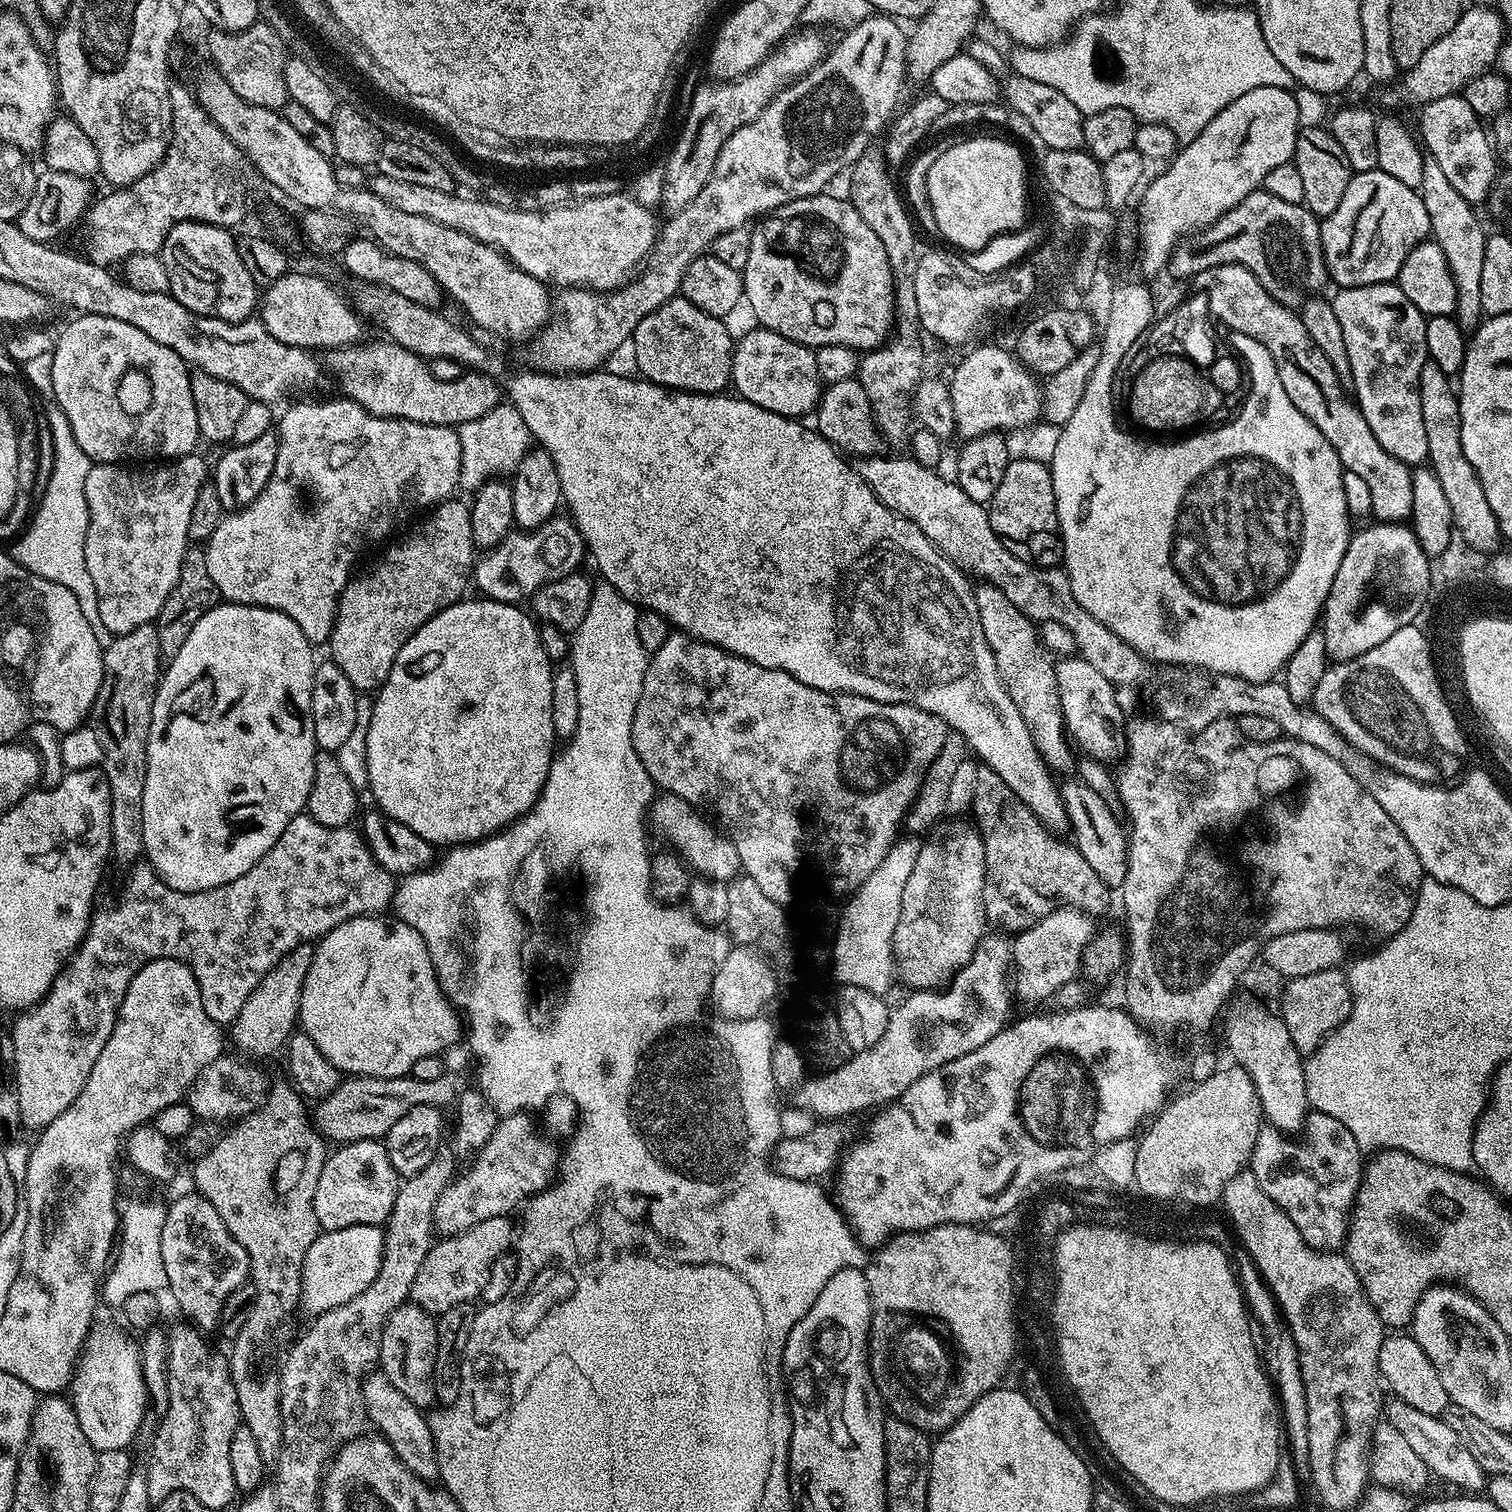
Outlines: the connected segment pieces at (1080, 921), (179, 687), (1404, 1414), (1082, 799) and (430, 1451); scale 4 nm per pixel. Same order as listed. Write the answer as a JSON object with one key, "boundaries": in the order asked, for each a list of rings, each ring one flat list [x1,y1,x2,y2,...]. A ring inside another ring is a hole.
{"boundaries":[[[1059,908,1042,918,1032,928,1026,928,1012,940,1014,996,1020,1000,1048,1000,1059,988,1064,988,1081,975,1084,948,1098,932,1093,917,1077,908]],[[218,602,198,622,194,630,182,642,182,650,167,661,163,669,160,684,156,687,154,710,150,718,150,738,148,739,148,765,146,766,146,786,142,794,142,838,144,856,151,864,160,881,179,892,205,892,234,878,242,878,282,838,282,830,290,826,296,816,305,811,308,795,314,782,314,762,317,746,314,738,314,718,312,717,312,691,317,657,312,657,313,645,308,643,306,634,298,630,298,622,273,608]],[[1392,1398,1386,1404,1386,1420,1394,1426,1394,1430,1398,1430,1398,1434,1402,1434,1402,1438,1406,1438,1406,1443,1413,1448,1414,1454,1418,1454,1418,1458,1422,1458,1435,1479,1437,1476,1440,1480,1446,1480,1456,1487,1453,1489,1463,1490,1468,1494,1485,1491,1486,1474,1478,1466,1478,1462,1474,1462,1474,1454,1470,1454,1458,1430,1454,1430,1447,1419,1422,1414,1422,1410,1414,1410,1414,1406,1406,1406,1406,1402]],[[1079,778,1063,781,1060,784,1060,793,1066,806,1066,814,1070,825,1070,836,1074,841,1077,852,1086,858,1086,863,1092,867,1094,874,1102,878,1102,882,1108,885,1109,889,1116,890,1121,887,1126,878,1126,866,1128,865,1128,838,1125,825,1120,825,1117,813,1102,802,1090,786,1086,786,1084,781],[1076,839,1076,840,1075,840]],[[379,1370,369,1371,364,1378,362,1386,362,1398,368,1411,368,1420,377,1433,390,1442,394,1454,399,1460,412,1471,415,1476,423,1480,432,1482,440,1475,438,1458,436,1457,436,1447,432,1431,428,1425,428,1416,402,1390,394,1387,394,1382,386,1378]]]}

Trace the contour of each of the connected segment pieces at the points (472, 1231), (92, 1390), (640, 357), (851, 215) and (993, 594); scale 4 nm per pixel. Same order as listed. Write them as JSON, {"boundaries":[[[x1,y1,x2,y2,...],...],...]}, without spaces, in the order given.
{"boundaries":[[[508,1216,486,1218,486,1222,478,1222,457,1236,437,1239,414,1278,411,1303,433,1314,450,1310,450,1306,472,1304,486,1286,486,1278,490,1278,490,1266,513,1247,514,1228,512,1232,510,1221]],[[93,1323,70,1385,70,1399,78,1426,82,1426,82,1434,86,1434,90,1446,97,1452,127,1449,136,1432,138,1436,141,1431,149,1406,146,1382,142,1378,140,1344,132,1341,127,1336,129,1333,119,1326]],[[677,294,668,300,658,310,646,314,642,322,632,332,630,349,636,355,636,364,640,367,639,375,652,384,662,384,669,390,682,392,706,392,720,394,732,383,732,349,734,336,728,333,728,328,719,316,711,316,698,306,694,306,683,296]],[[817,194,807,196,801,200,791,200,788,204,783,204,775,212,765,215,762,222,757,223,756,229,751,229,748,241,750,242,750,258,746,258,746,266,743,270,744,278,744,300,746,308,756,315,755,323,761,328,769,328,794,342,804,344,813,350,831,344,841,344,847,348,857,350,871,350,880,347,889,339,894,328,896,319,896,279,892,276,890,262,886,258,886,246,882,246,882,238,862,222,862,214,847,199,839,200,836,196,829,194]],[[977,583,974,591,978,622,982,622,982,634,986,634,986,642,994,654,998,674,1010,698,1014,698,1014,706,1018,706,1018,714,1022,714,1026,730,1030,730,1030,738,1034,738,1038,754,1048,763,1050,769,1057,773,1066,771,1072,764,1074,748,1064,726,1056,666,1053,657,1044,647,1037,625,993,584]]]}

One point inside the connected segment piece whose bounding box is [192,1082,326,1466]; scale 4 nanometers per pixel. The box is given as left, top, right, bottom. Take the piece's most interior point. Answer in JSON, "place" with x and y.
{"place":[261,1175]}

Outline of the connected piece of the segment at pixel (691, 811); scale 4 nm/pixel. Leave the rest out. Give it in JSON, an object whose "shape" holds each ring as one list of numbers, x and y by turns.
{"shape":[[667,794,657,795,653,799,652,807,648,809,646,820,651,831,653,833,656,831,665,840,665,845,675,849,689,869,697,868,696,872,701,877,727,882,741,871,738,850,734,842,721,835,697,809,687,804,682,798]]}

